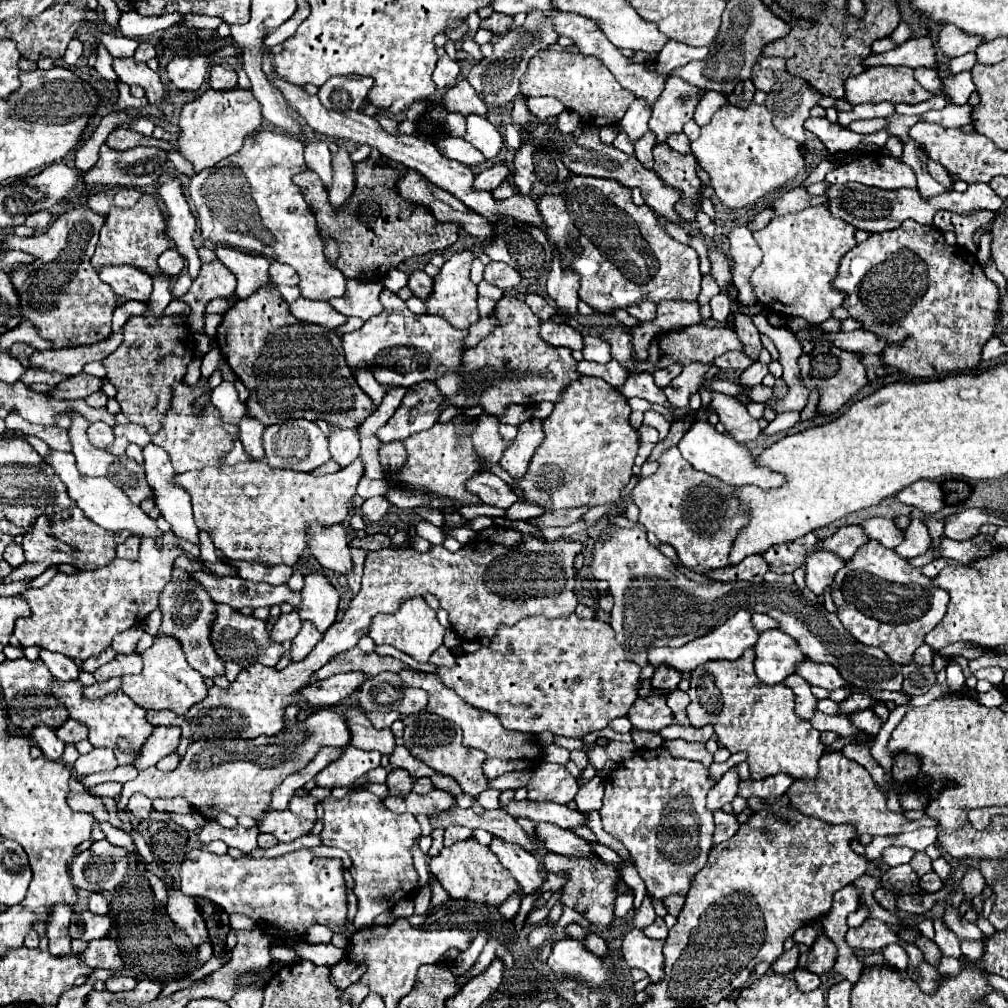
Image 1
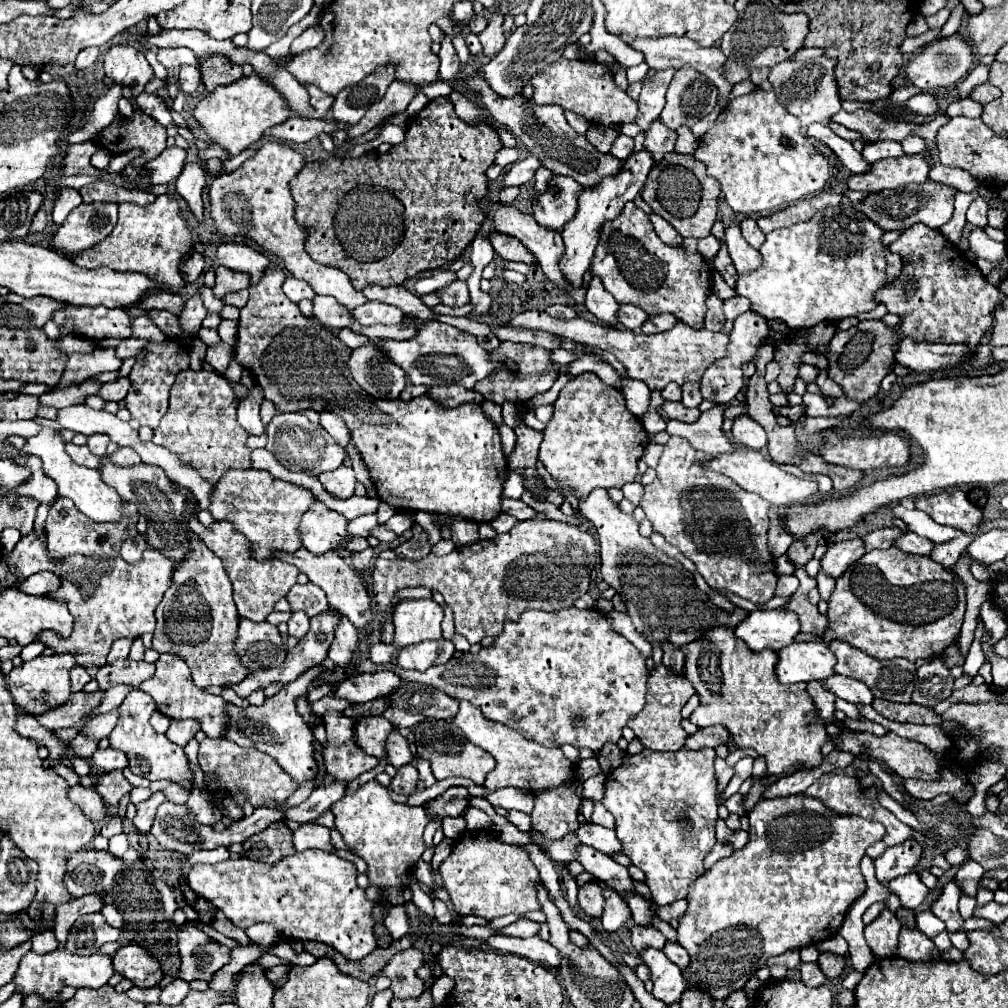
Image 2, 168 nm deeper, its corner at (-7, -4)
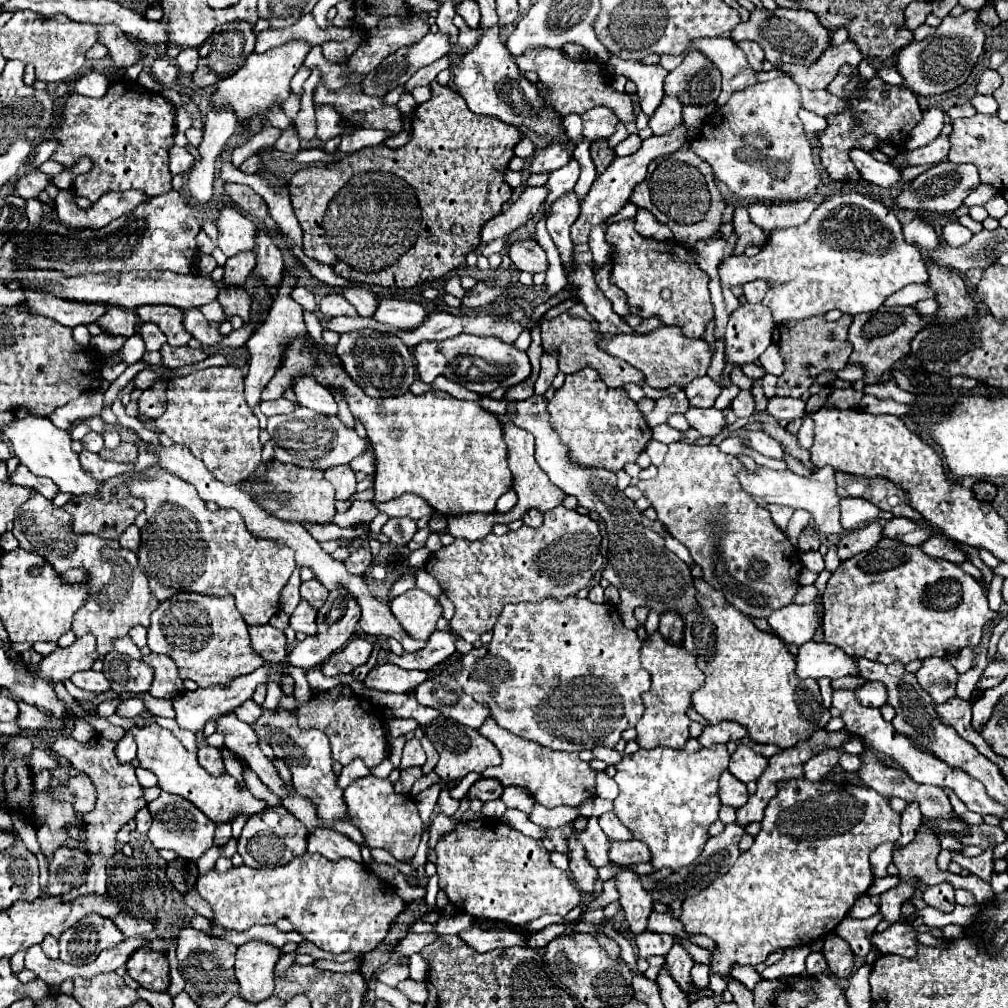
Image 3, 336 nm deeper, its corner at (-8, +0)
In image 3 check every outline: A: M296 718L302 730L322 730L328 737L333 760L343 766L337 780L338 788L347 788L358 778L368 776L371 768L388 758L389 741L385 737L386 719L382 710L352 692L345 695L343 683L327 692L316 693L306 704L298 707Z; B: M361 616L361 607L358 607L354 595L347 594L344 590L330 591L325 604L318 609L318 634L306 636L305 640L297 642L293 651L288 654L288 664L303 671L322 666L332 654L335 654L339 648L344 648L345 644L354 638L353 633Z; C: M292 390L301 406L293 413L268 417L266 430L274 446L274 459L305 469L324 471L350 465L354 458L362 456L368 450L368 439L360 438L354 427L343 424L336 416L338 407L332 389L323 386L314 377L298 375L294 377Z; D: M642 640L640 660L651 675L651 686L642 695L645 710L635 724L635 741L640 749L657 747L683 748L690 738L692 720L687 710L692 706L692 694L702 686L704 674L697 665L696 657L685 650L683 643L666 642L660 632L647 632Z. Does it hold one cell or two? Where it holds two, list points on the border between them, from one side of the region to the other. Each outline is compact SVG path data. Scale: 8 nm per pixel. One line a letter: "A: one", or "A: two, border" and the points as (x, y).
A: two, border (343, 767), (353, 759), (358, 758), (369, 769)
B: one
C: two, border (300, 407), (304, 406), (315, 411), (335, 415)
D: one

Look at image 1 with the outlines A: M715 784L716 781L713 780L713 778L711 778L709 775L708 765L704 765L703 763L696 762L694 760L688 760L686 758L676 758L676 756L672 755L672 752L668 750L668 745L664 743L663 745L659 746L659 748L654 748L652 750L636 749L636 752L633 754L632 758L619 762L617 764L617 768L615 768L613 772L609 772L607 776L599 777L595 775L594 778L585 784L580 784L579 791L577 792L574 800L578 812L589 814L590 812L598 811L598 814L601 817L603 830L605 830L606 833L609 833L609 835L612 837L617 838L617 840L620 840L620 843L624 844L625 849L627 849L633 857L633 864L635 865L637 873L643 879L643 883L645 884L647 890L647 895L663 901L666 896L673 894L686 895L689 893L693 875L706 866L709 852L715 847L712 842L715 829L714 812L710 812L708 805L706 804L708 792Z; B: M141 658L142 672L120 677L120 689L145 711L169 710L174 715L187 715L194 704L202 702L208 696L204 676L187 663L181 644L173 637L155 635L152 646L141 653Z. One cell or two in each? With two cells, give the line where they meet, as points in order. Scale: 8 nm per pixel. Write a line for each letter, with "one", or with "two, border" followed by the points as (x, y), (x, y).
A: two, border (602, 777), (603, 794), (601, 806), (598, 810)
B: one

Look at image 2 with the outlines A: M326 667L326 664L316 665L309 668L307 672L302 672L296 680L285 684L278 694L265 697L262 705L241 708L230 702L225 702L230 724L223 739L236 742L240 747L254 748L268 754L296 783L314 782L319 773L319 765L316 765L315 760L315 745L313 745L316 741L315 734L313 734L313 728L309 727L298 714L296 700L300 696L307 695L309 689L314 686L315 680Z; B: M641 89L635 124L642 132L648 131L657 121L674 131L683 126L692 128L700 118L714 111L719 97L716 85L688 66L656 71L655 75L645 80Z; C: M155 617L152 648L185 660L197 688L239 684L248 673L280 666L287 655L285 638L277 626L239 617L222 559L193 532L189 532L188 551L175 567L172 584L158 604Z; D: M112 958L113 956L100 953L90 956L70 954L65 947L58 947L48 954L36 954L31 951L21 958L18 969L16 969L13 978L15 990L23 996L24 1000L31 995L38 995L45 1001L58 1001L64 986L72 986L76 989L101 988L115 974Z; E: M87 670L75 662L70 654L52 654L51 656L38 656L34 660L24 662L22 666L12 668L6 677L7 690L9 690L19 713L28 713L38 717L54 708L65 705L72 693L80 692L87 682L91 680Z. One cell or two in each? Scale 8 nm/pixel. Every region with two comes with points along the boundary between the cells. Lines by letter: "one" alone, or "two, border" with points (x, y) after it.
A: one
B: two, border (677, 69), (667, 87), (664, 105), (658, 117), (659, 120)
C: two, border (239, 617), (233, 649), (239, 661), (249, 672)
D: one
E: two, border (76, 665), (68, 672), (72, 692)

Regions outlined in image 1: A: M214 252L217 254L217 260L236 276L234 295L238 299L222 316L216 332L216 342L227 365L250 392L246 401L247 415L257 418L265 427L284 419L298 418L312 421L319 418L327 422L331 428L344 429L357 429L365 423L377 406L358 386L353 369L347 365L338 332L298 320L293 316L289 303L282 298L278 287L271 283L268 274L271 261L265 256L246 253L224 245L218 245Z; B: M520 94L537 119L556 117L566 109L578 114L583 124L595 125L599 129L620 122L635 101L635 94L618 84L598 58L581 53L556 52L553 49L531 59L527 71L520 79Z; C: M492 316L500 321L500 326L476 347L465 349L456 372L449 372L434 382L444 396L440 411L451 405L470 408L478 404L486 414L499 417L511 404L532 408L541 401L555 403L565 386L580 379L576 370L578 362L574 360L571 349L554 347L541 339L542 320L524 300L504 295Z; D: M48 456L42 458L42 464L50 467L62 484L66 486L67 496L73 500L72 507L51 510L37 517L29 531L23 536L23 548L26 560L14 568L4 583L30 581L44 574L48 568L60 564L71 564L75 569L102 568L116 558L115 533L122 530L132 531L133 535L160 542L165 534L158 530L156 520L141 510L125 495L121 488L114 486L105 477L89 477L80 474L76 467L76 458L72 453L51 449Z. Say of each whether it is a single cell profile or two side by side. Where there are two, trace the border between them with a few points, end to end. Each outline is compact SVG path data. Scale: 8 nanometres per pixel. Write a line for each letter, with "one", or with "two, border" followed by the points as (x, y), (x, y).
A: two, border (270, 283), (264, 282), (248, 296), (238, 299)
B: two, border (524, 97), (526, 95), (553, 95), (566, 108)
C: one
D: two, border (74, 505), (88, 519), (114, 533)

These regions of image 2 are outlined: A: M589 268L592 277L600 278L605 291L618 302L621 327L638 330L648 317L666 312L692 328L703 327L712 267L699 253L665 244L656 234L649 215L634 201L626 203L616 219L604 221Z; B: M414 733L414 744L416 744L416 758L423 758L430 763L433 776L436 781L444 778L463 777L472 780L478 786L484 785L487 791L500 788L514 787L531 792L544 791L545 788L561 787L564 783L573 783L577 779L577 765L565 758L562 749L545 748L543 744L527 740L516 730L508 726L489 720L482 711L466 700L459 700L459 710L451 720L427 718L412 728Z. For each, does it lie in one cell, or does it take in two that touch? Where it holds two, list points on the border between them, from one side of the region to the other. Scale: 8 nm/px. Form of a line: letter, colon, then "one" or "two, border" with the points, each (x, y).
A: two, border (619, 305), (631, 303), (640, 307), (649, 316)
B: two, border (451, 720), (474, 744), (485, 749), (495, 760), (495, 765), (485, 776), (483, 784)

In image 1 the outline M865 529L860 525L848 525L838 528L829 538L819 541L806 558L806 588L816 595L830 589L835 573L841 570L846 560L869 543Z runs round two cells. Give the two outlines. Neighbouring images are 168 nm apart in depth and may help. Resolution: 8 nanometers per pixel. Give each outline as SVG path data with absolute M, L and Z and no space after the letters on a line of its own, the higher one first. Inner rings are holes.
M848 525L838 528L829 538L819 541L812 551L826 549L837 553L843 560L852 560L853 555L860 551L864 544L869 543L870 536L867 536L865 529L860 525Z
M820 549L808 553L806 558L806 588L816 595L821 595L823 590L830 589L835 573L841 570L845 560L831 550Z

